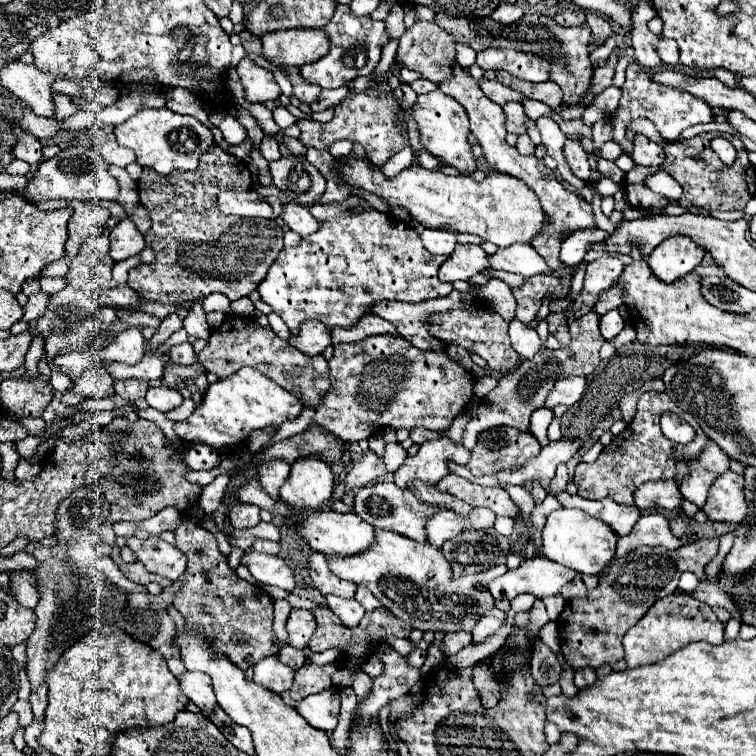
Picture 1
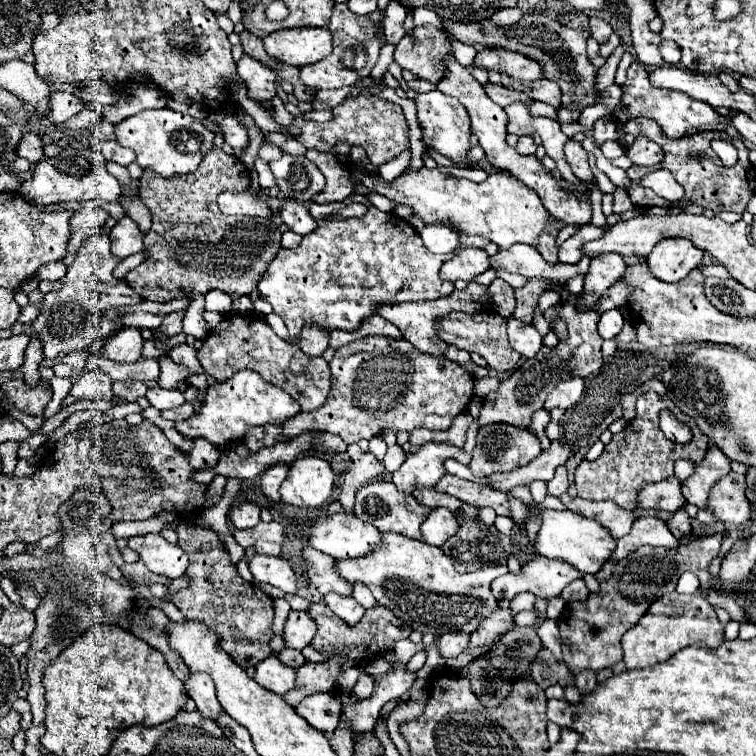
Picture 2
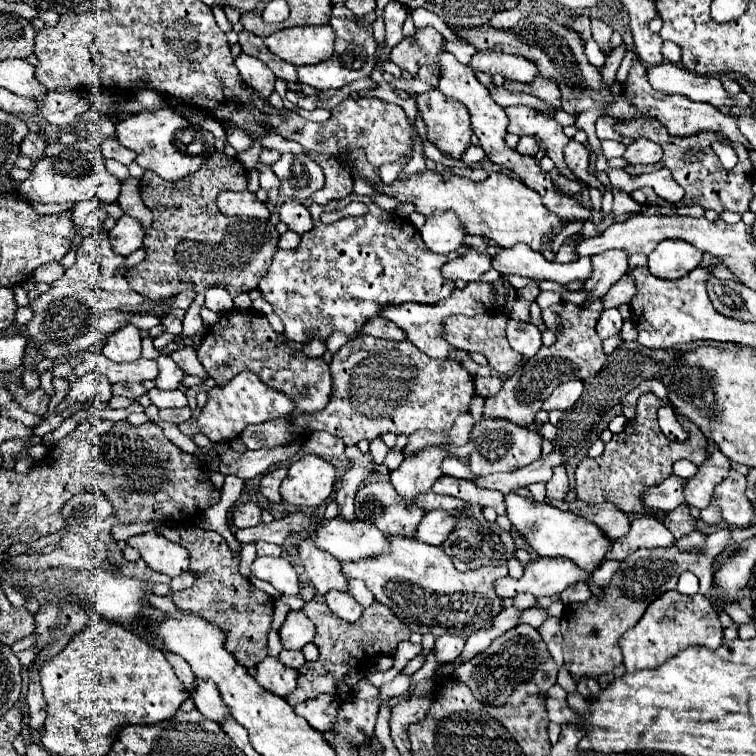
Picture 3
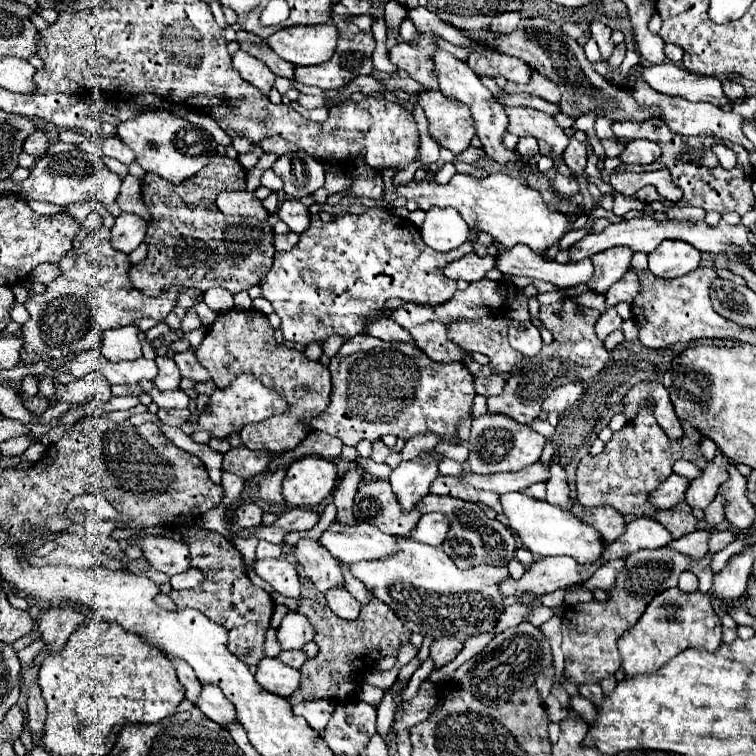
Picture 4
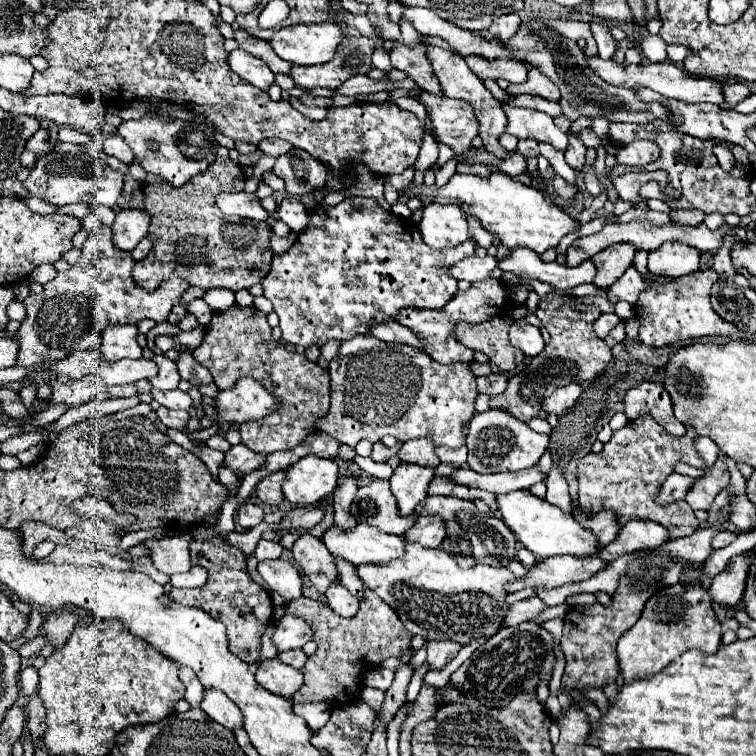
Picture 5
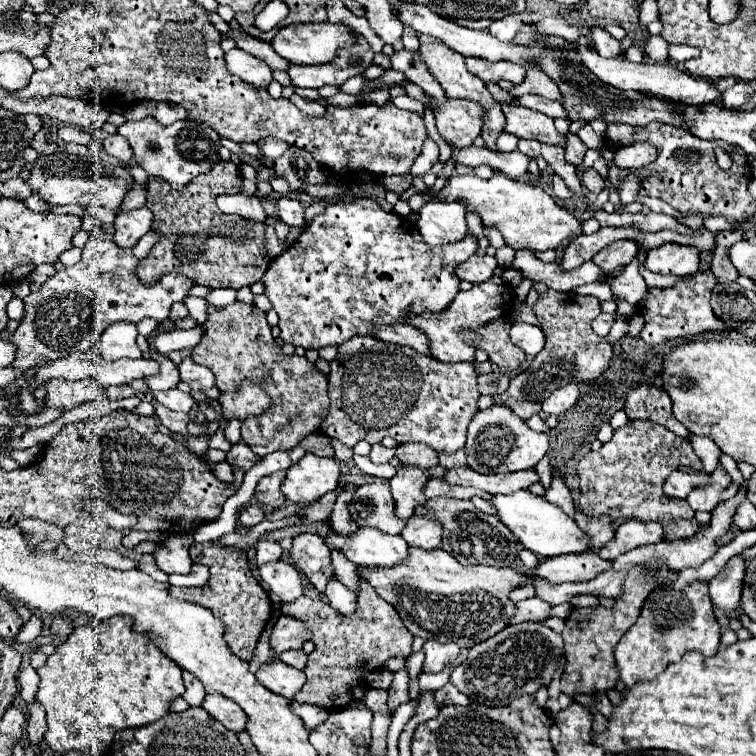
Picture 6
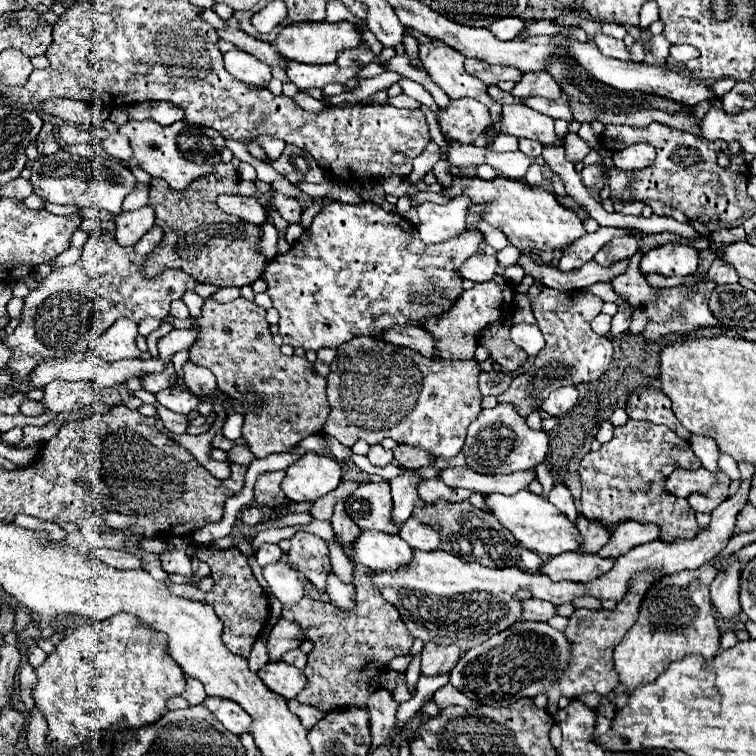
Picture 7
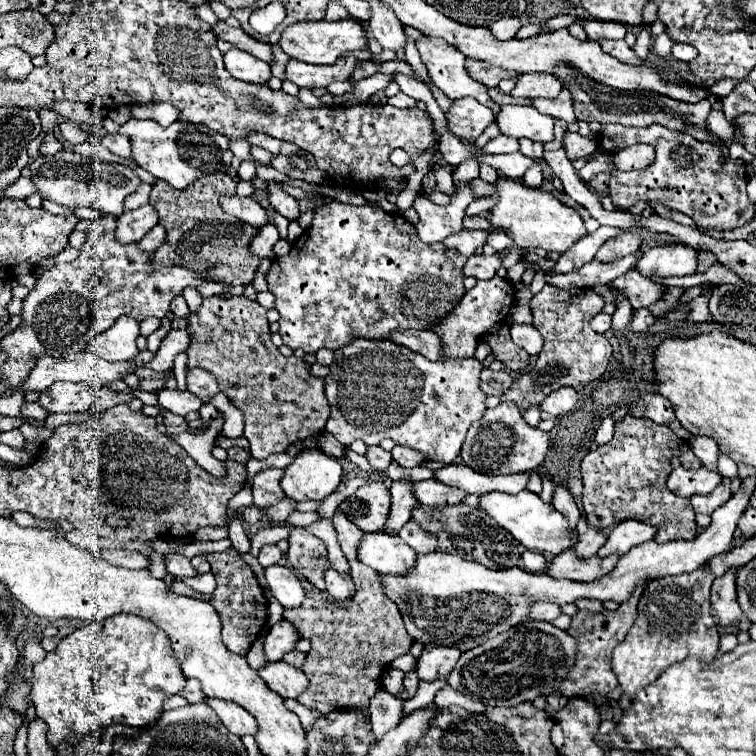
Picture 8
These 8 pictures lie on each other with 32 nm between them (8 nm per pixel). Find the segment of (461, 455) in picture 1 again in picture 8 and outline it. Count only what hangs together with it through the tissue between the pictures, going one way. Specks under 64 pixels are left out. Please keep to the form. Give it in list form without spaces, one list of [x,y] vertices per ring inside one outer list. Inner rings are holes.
[[[394,480],[392,482],[392,508],[388,516],[388,534],[398,534],[398,530],[410,520],[410,512],[420,502],[414,496],[414,482],[410,480]]]

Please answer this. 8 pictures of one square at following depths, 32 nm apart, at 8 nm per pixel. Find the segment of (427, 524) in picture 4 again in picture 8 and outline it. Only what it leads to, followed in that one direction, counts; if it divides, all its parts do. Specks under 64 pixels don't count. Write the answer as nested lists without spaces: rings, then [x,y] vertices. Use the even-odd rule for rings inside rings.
[[[410,520],[408,524],[404,524],[404,528],[398,532],[398,536],[408,542],[410,548],[414,548],[414,552],[432,552],[432,550],[438,550],[438,540],[434,534],[422,530],[414,520]]]

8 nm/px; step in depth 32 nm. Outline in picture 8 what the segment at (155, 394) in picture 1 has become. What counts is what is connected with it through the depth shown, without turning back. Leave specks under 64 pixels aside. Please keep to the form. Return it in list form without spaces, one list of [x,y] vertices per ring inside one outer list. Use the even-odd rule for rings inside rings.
[[[164,388],[156,396],[158,396],[158,404],[162,408],[166,408],[174,414],[180,414],[180,416],[186,416],[190,412],[198,412],[202,406],[202,400],[198,396],[192,396],[192,392],[188,392],[188,390],[180,392],[180,390]]]

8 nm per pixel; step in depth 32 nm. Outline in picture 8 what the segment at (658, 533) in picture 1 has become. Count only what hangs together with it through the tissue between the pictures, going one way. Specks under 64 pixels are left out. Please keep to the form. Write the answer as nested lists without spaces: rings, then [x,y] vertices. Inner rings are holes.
[[[624,520],[624,522],[616,524],[616,528],[610,532],[608,542],[600,548],[598,556],[600,558],[606,558],[610,554],[622,556],[630,548],[644,544],[648,540],[654,540],[654,536],[656,536],[656,528],[652,528],[650,524],[636,522],[636,520]]]

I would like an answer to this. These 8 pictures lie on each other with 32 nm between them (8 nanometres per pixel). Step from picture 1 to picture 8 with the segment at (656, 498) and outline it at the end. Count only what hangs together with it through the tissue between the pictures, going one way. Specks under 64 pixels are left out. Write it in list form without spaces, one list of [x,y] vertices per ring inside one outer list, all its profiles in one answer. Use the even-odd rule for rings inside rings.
[[[678,466],[668,476],[666,486],[674,494],[690,498],[694,494],[708,494],[708,492],[712,492],[712,488],[716,488],[720,482],[722,482],[722,476],[718,472],[706,470],[704,466],[698,468],[698,470],[686,470],[686,468]]]

